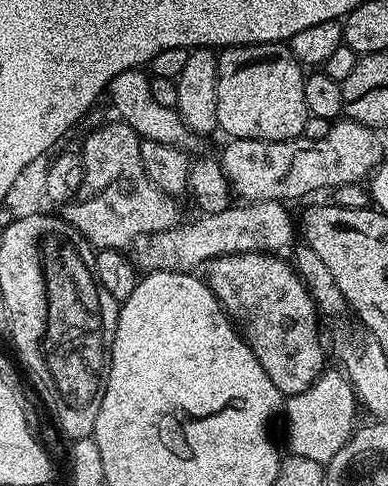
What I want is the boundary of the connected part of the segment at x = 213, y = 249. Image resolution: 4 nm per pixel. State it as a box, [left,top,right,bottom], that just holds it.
[141,201,296,273]

